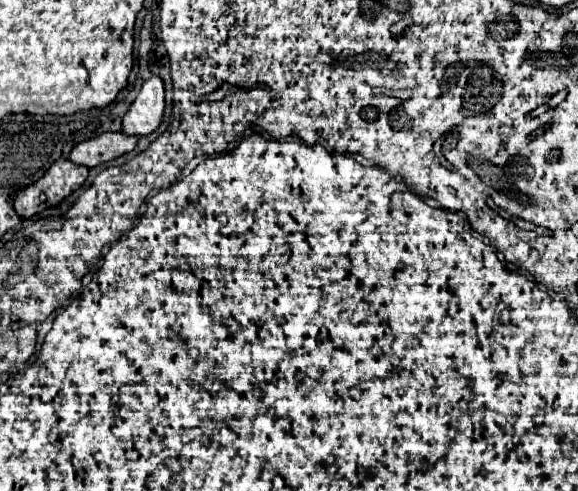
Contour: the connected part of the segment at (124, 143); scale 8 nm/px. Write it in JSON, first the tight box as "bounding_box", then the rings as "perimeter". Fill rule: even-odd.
{"bounding_box":[70,133,138,167],"perimeter":[[[102,133],[96,137],[90,137],[86,141],[80,141],[72,151],[70,159],[78,165],[96,167],[100,163],[106,163],[110,159],[116,159],[136,147],[138,137],[126,135],[126,133]]]}

